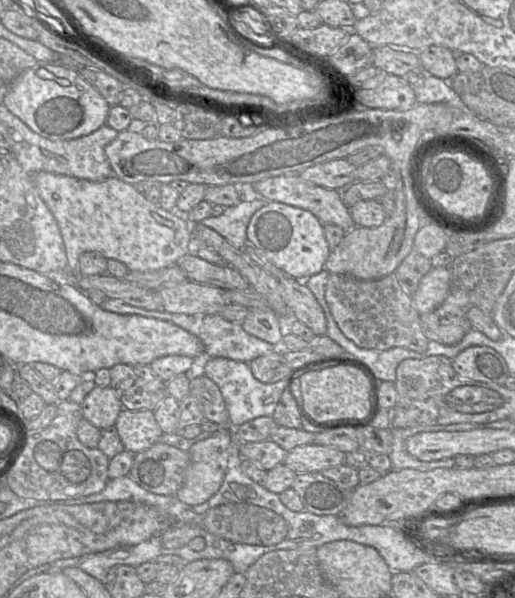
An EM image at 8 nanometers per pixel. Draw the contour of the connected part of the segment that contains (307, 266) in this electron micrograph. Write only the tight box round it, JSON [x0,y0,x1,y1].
[246,201,330,280]

